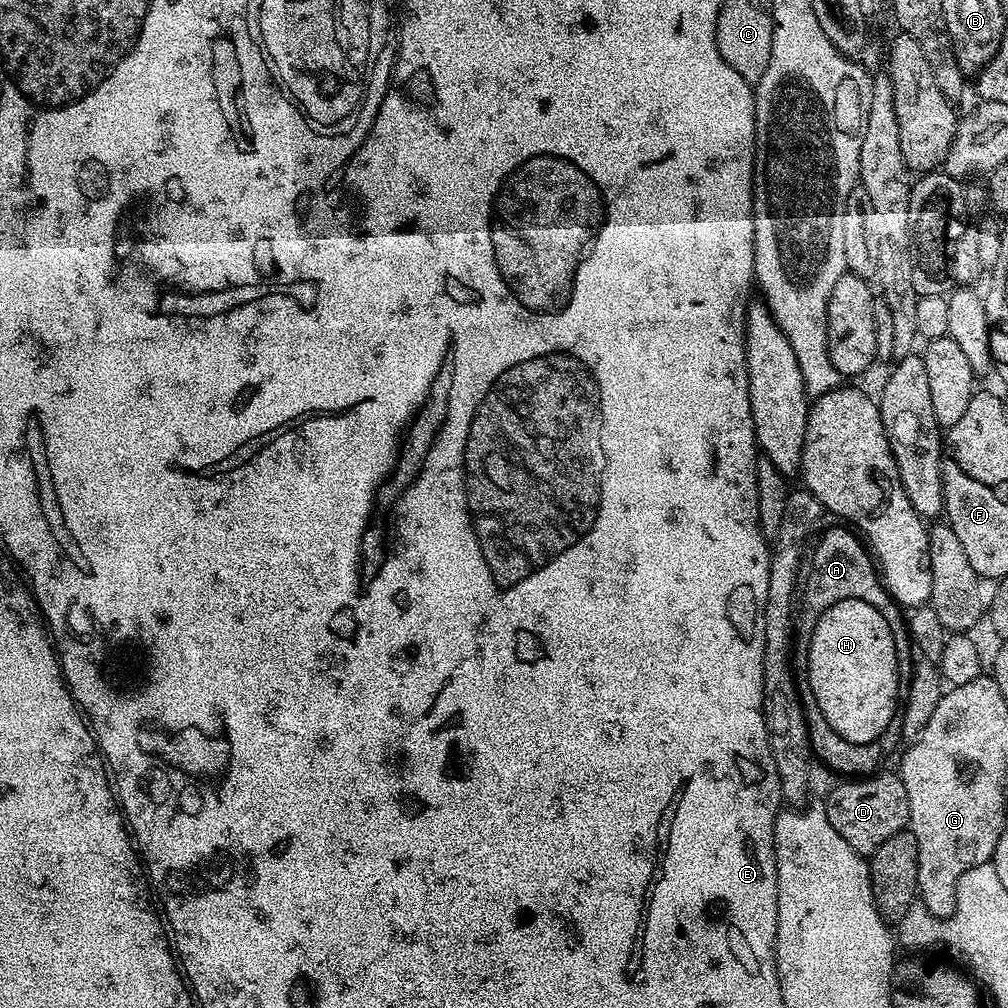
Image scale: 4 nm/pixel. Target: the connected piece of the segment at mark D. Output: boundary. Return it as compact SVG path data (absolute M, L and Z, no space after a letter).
M872 774L867 778L852 778L848 784L840 784L828 800L823 801L826 814L830 818L830 826L842 834L846 846L865 858L886 842L886 838L894 838L894 834L905 831L908 828L908 815L910 814L910 802L906 798L906 786L902 786L899 775L880 776Z

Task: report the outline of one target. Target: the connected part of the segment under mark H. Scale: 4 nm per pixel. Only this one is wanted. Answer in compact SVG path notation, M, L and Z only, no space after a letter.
M843 600L834 602L818 618L814 626L814 634L808 643L808 681L810 690L814 690L814 699L818 702L818 710L822 710L822 718L834 726L834 730L847 742L874 743L890 726L890 718L897 715L898 697L902 692L902 669L896 657L894 634L890 634L890 626L886 626L886 618L870 606L870 602L861 600Z

